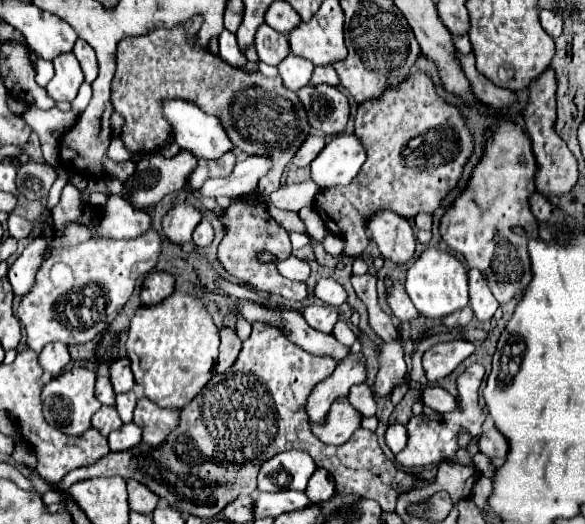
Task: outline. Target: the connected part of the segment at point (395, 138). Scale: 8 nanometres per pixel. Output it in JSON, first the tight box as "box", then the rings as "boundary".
{"box":[314,75,472,257],"boundary":[[[414,75],[406,79],[402,87],[384,91],[382,99],[362,103],[358,107],[354,135],[366,149],[366,163],[362,165],[358,177],[346,187],[318,191],[314,203],[314,209],[322,217],[326,229],[344,241],[344,255],[350,257],[356,257],[366,249],[366,219],[370,219],[376,211],[390,209],[404,219],[412,219],[418,213],[432,213],[440,205],[442,197],[456,185],[462,165],[472,153],[472,137],[466,131],[464,119],[454,105],[444,103],[436,95],[434,85],[426,75]]]}

